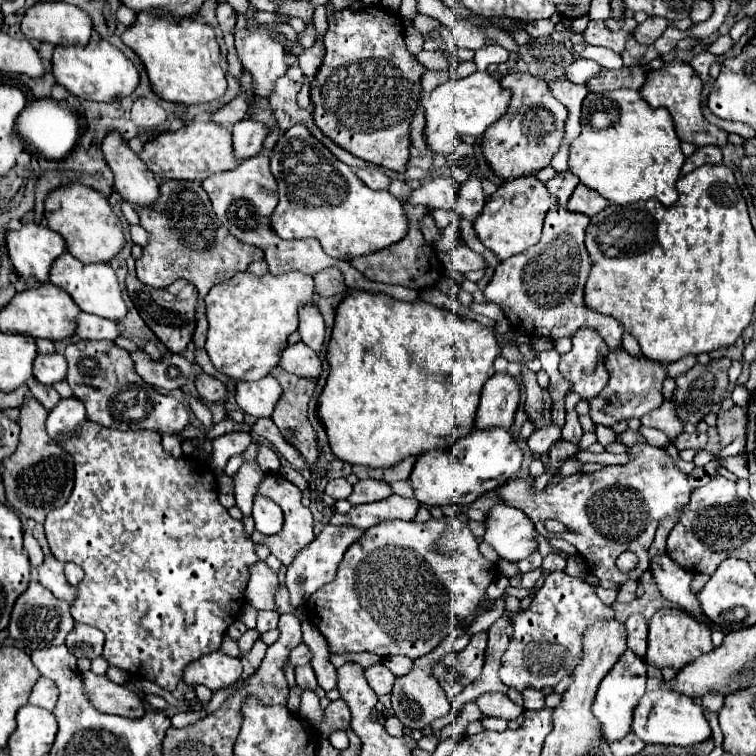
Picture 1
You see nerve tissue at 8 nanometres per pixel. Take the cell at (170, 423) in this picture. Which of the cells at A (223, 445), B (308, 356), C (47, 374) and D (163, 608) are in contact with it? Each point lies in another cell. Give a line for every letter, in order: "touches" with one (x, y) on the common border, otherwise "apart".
A: apart
B: apart
C: touches (66, 365)
D: touches (124, 430)

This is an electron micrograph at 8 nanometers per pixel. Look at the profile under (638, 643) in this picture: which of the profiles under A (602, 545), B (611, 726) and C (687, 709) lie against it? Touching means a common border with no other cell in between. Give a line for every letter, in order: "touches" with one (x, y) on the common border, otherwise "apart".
A: apart
B: touches (634, 652)
C: apart

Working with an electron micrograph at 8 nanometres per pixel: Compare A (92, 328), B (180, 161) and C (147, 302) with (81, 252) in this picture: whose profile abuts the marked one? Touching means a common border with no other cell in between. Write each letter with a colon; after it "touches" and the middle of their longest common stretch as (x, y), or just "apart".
A: apart
B: apart
C: apart

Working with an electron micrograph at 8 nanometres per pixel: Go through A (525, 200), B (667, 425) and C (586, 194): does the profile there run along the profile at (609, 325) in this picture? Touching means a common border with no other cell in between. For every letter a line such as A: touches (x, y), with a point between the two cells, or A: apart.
A: touches (537, 241)
B: apart
C: touches (578, 212)

